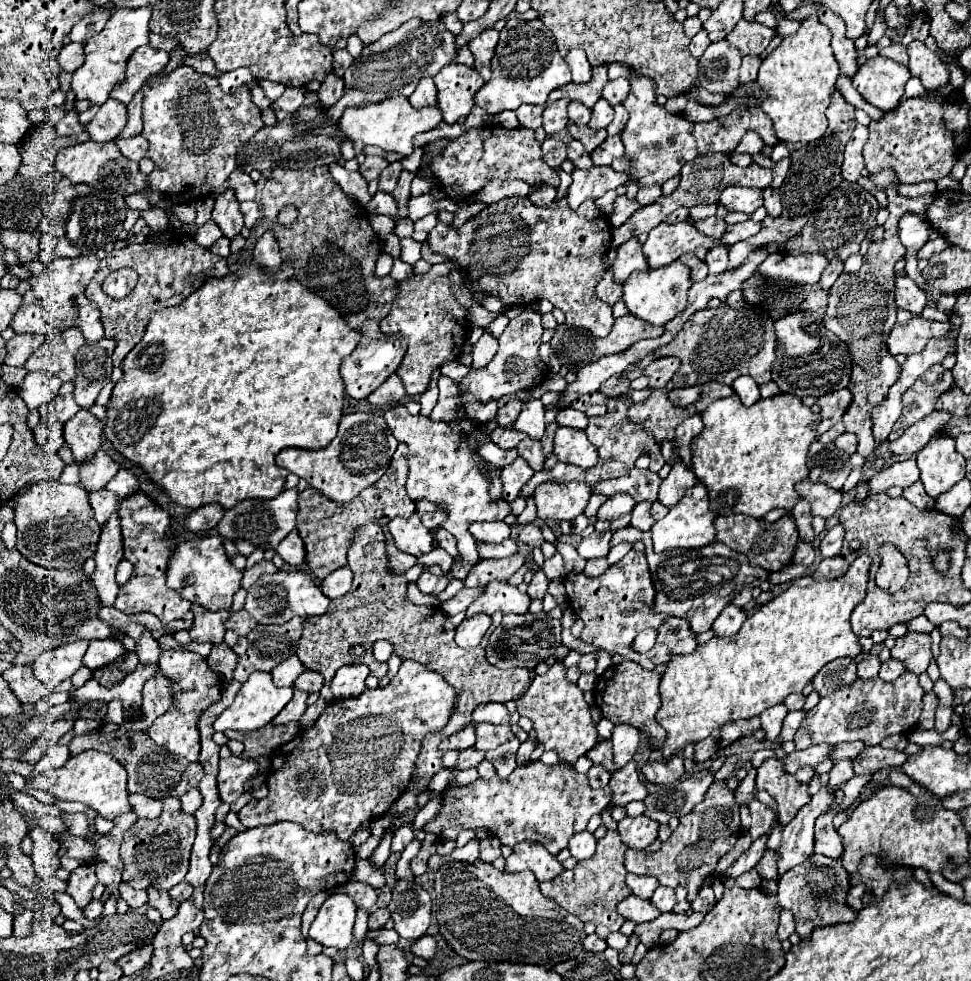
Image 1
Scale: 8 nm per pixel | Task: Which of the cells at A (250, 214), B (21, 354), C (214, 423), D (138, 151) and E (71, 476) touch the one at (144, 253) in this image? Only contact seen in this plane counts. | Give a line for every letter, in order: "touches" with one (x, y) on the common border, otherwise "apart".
A: apart
B: apart
C: touches (169, 306)
D: apart
E: apart

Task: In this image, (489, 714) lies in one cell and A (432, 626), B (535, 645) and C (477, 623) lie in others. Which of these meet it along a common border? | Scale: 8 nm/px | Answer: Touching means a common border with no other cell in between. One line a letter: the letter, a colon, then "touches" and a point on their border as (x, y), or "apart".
A: touches (481, 704)
B: apart
C: apart

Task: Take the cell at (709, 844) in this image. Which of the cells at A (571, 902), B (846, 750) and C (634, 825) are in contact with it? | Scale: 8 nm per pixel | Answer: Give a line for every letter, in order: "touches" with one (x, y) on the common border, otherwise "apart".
A: touches (623, 861)
B: apart
C: touches (636, 849)

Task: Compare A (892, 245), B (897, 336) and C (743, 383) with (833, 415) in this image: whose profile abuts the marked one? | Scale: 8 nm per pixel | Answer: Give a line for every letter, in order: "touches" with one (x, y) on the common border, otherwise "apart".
A: touches (850, 403)
B: apart
C: apart

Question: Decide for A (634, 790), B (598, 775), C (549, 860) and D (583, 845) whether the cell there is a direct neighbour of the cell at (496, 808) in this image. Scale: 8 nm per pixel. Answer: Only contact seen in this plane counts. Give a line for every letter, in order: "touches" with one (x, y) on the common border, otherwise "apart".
A: touches (611, 792)
B: touches (591, 786)
C: touches (536, 843)
D: touches (572, 836)

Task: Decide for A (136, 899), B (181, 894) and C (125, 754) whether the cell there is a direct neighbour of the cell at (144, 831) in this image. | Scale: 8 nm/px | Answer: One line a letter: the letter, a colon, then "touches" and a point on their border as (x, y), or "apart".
A: touches (133, 886)
B: touches (176, 884)
C: touches (171, 796)

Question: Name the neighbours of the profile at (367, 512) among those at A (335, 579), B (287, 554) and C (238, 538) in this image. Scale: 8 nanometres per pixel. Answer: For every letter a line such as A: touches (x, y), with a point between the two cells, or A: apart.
A: touches (334, 570)
B: touches (302, 542)
C: touches (297, 510)

